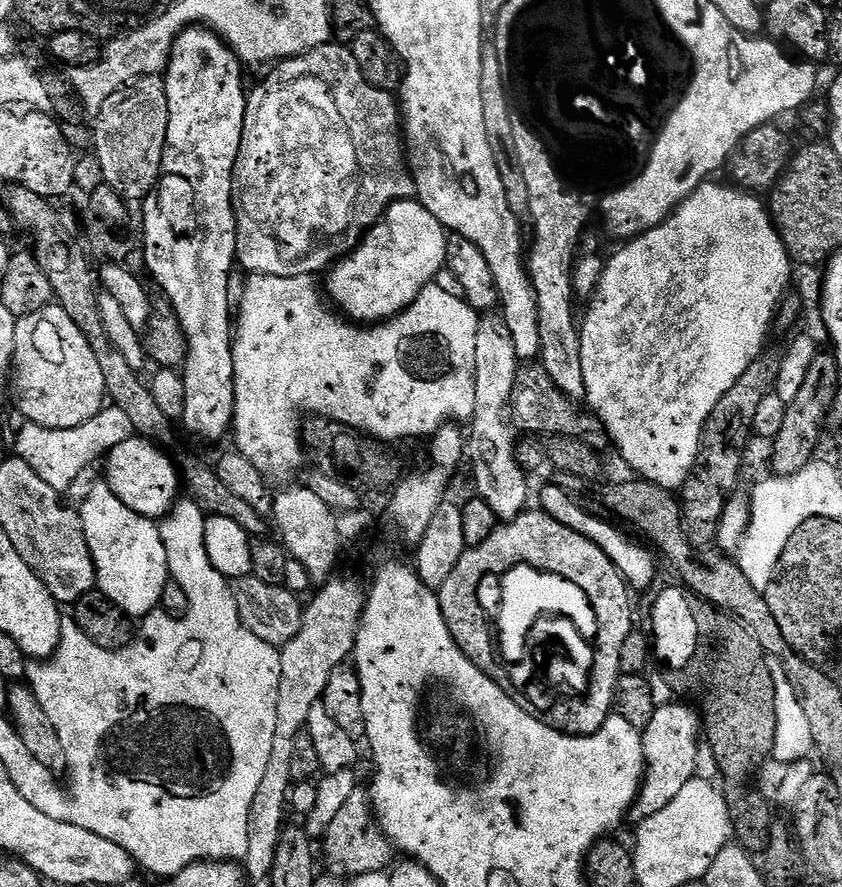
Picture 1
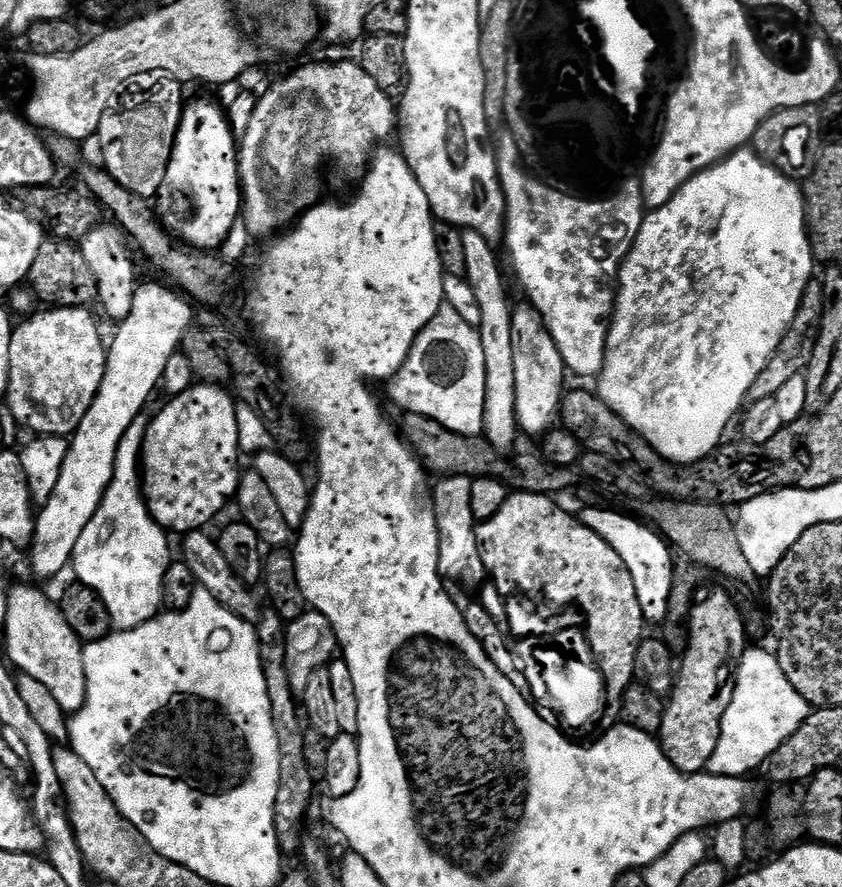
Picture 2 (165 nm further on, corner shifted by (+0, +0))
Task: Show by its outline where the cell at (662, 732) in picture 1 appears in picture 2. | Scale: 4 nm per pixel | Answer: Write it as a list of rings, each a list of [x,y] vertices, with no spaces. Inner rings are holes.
[[[727,591],[712,592],[704,601],[693,603],[690,608],[692,617],[688,620],[688,653],[684,661],[679,661],[676,683],[666,700],[664,721],[658,733],[660,747],[664,749],[666,758],[682,773],[705,771],[714,754],[714,746],[718,746],[720,723],[726,714],[726,706],[730,706],[732,695],[736,689],[736,670],[740,659],[746,651],[746,635],[742,618]]]

